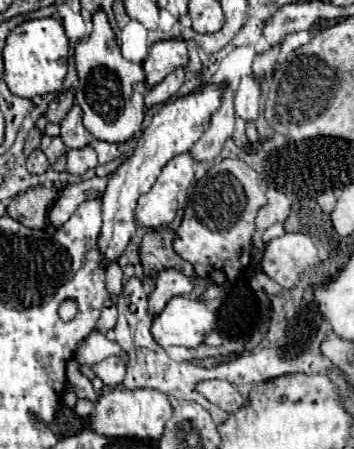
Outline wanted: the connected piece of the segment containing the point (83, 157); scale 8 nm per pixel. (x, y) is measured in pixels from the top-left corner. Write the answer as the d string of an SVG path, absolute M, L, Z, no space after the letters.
M87 145L83 149L69 149L67 151L67 173L69 175L83 175L85 171L97 167L97 155L95 151Z

